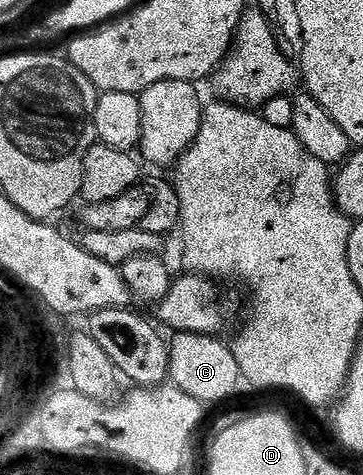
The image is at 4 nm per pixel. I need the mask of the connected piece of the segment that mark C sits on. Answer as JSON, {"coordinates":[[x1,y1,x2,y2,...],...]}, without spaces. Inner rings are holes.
{"coordinates":[[182,331,172,336,168,344,170,353,170,369,168,378,174,387,187,393,189,398,197,398,201,404,221,403,224,399,229,399,237,391,237,386,242,386,243,380,239,361,235,361,235,353,228,342,211,335,200,335,199,333,187,333]]}

